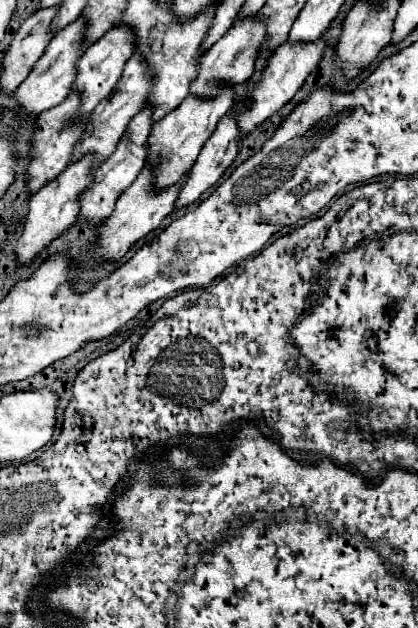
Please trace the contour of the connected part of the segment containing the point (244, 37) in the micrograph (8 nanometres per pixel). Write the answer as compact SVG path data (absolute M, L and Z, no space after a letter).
M255 16L235 22L233 28L205 52L205 60L201 60L201 76L193 80L193 88L189 96L205 96L205 92L213 92L213 80L233 80L241 84L253 76L253 64L257 56L257 48L265 38L265 24L261 24Z

